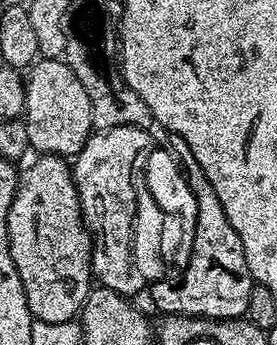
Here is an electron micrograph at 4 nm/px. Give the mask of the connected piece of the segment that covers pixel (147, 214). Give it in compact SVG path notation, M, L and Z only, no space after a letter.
M114 127L93 132L82 151L71 162L72 178L80 200L80 214L92 234L92 276L101 286L123 295L147 290L165 276L164 261L160 258L160 244L164 241L166 214L151 197L144 178L148 153L154 148L153 134L138 127Z

